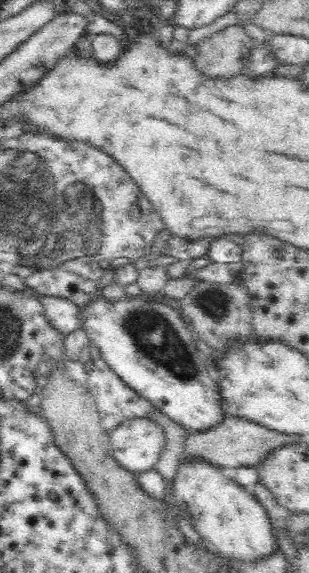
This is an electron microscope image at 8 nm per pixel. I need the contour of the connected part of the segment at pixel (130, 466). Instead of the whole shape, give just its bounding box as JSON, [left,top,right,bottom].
[108,417,164,473]

